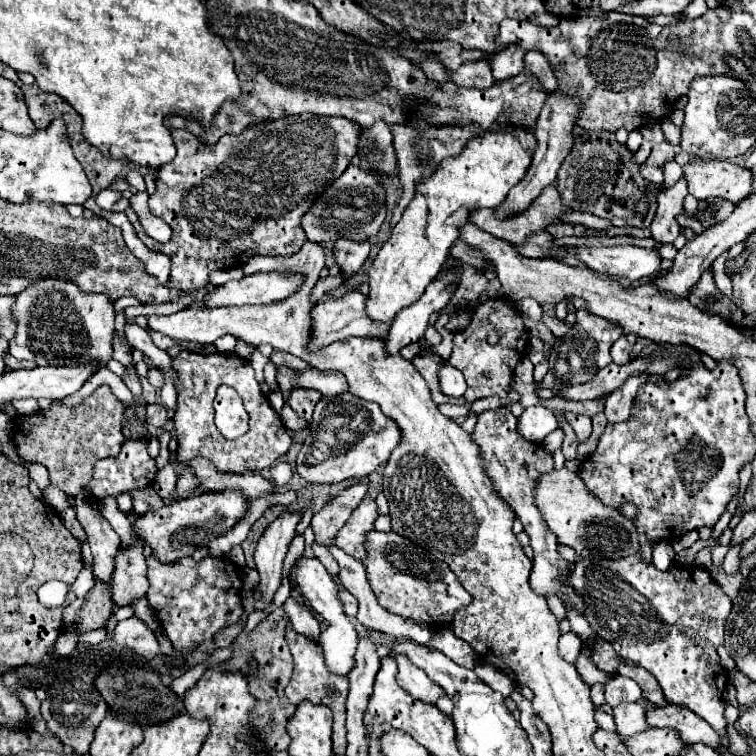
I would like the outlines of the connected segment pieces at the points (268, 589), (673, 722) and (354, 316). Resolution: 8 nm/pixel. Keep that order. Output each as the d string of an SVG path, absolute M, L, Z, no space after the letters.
M283 513L277 517L263 537L257 543L255 551L255 563L259 571L259 589L263 591L263 601L265 607L271 605L273 593L281 585L281 569L283 569L283 559L287 555L287 547L295 537L295 527L299 523L301 515L299 513Z
M647 707L645 719L649 727L669 727L675 729L683 743L705 743L709 747L715 747L719 737L709 727L709 723L701 721L699 715L693 715L687 707Z
M349 291L339 299L329 299L323 303L317 303L313 307L313 339L309 343L311 351L317 351L317 347L325 347L333 341L343 341L347 337L381 337L389 333L389 323L373 321L367 311L365 311L365 301L367 297L359 291Z

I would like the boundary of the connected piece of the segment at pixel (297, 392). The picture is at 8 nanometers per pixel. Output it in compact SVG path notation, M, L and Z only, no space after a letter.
M293 389L289 395L289 407L303 419L311 419L313 407L317 405L317 401L321 399L319 391L313 389Z

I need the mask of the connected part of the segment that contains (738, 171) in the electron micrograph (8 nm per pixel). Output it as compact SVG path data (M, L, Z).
M693 159L683 165L687 189L697 199L721 197L731 203L743 201L751 191L751 171L727 161Z

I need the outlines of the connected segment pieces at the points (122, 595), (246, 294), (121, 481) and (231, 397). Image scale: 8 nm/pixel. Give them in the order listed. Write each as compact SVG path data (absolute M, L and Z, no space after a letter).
M135 539L135 543L129 549L119 551L115 559L115 573L111 583L111 599L115 607L125 607L145 597L149 589L145 571L147 565L143 555L143 543Z
M255 273L239 281L229 281L215 287L201 303L207 309L241 307L241 305L269 305L287 299L303 283L303 275L285 273Z
M139 439L135 441L125 441L119 455L117 457L109 457L109 459L99 459L93 465L93 477L91 481L85 485L87 491L91 491L91 495L95 499L105 499L105 497L117 497L125 491L133 491L133 489L141 489L153 483L155 479L155 461L149 457L147 453L147 445Z
M221 385L215 397L215 425L223 437L235 439L247 431L249 415L241 403L241 397L229 385Z

